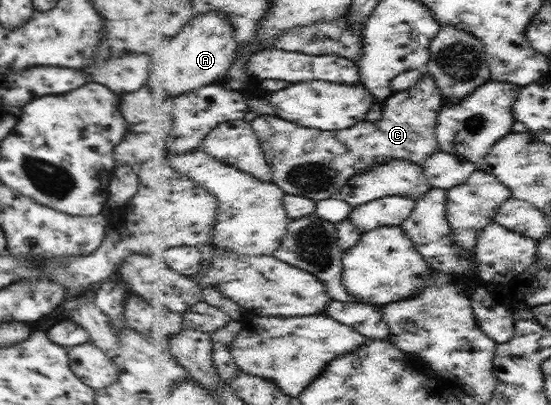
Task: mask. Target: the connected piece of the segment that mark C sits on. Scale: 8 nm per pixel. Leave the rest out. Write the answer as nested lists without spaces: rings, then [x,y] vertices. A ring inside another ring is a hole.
[[[430,71],[415,88],[394,93],[383,104],[383,120],[377,123],[365,120],[339,131],[307,128],[278,114],[259,115],[252,124],[274,166],[274,182],[287,193],[316,201],[327,200],[341,193],[353,177],[376,166],[398,158],[424,165],[432,154],[442,151],[437,124],[445,97]]]

